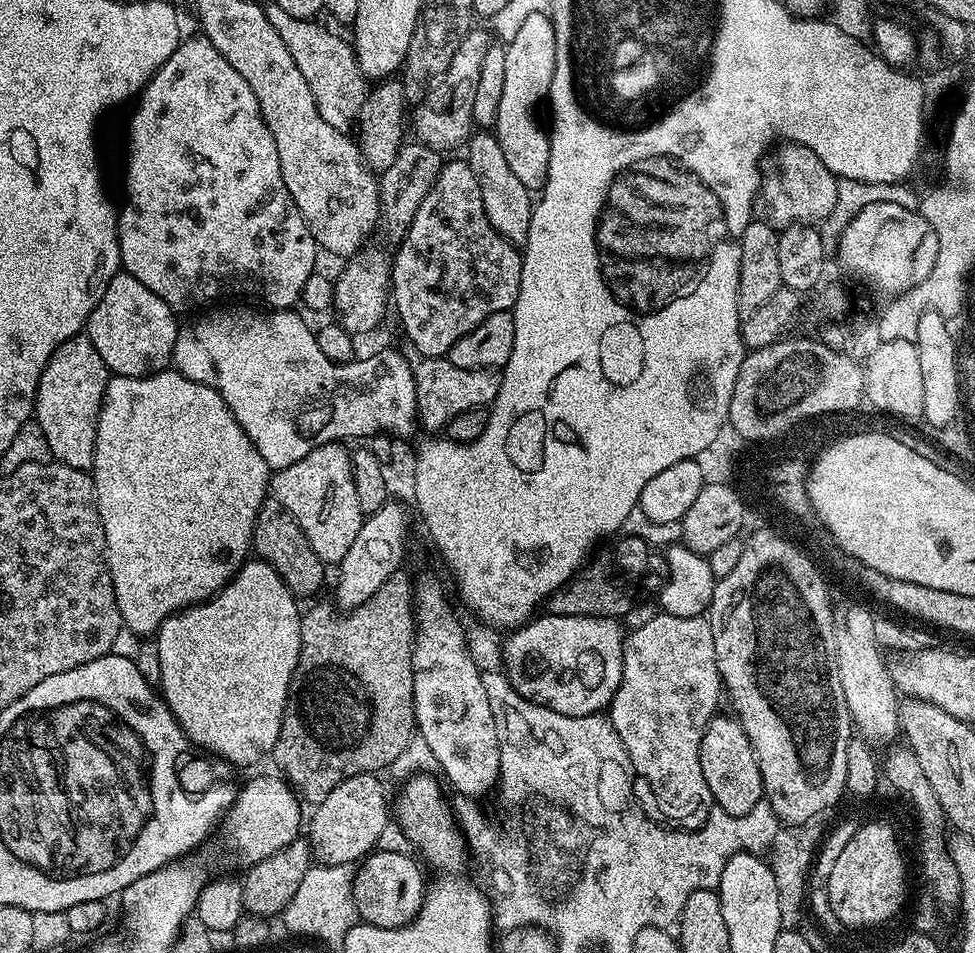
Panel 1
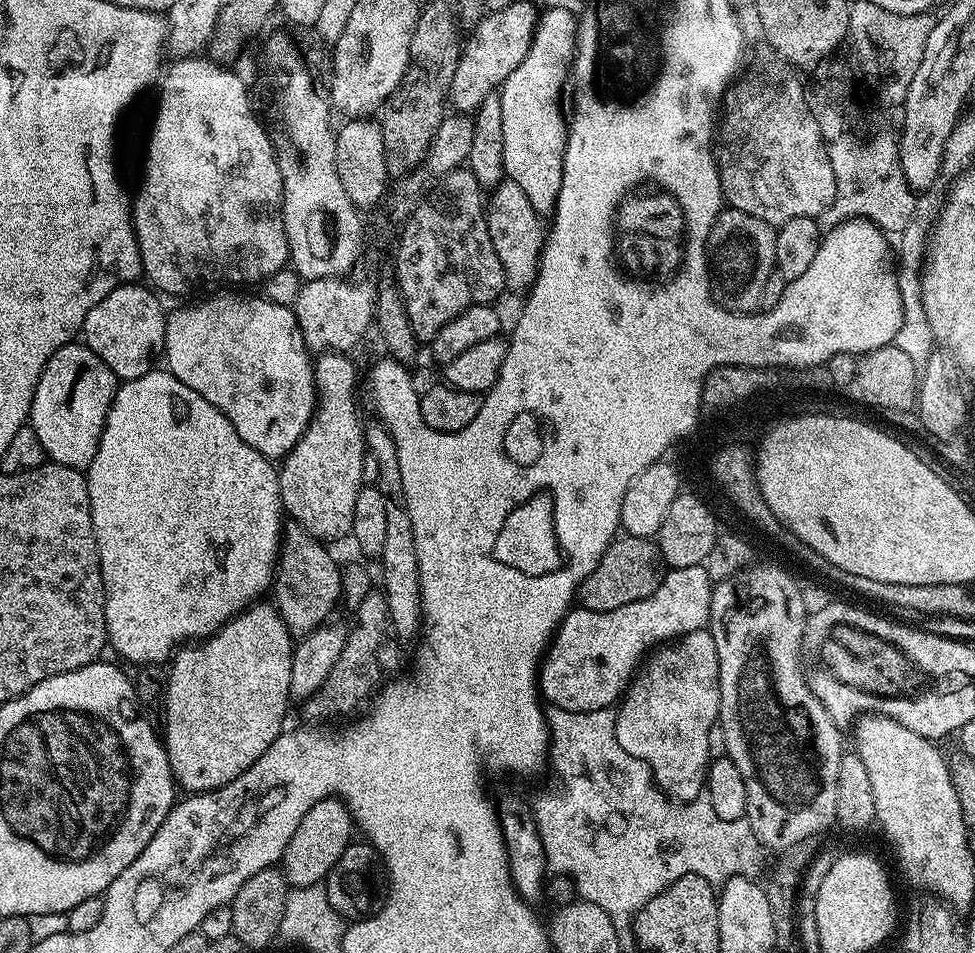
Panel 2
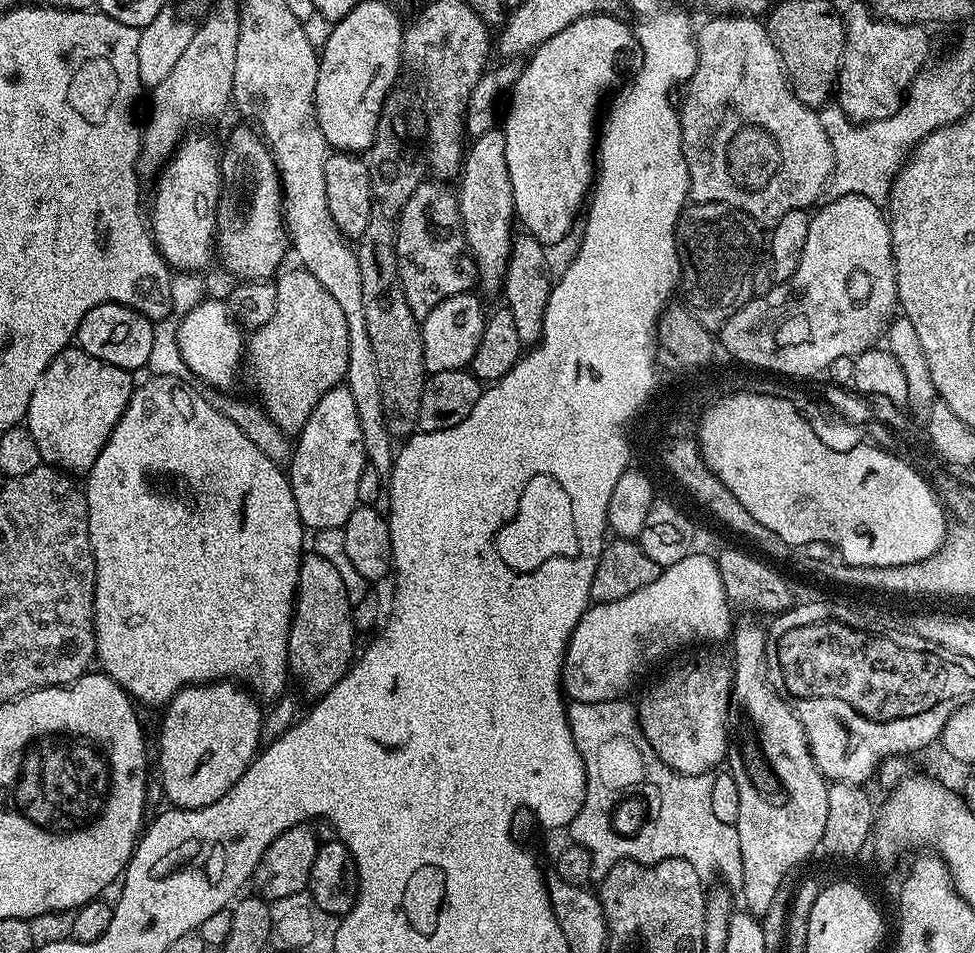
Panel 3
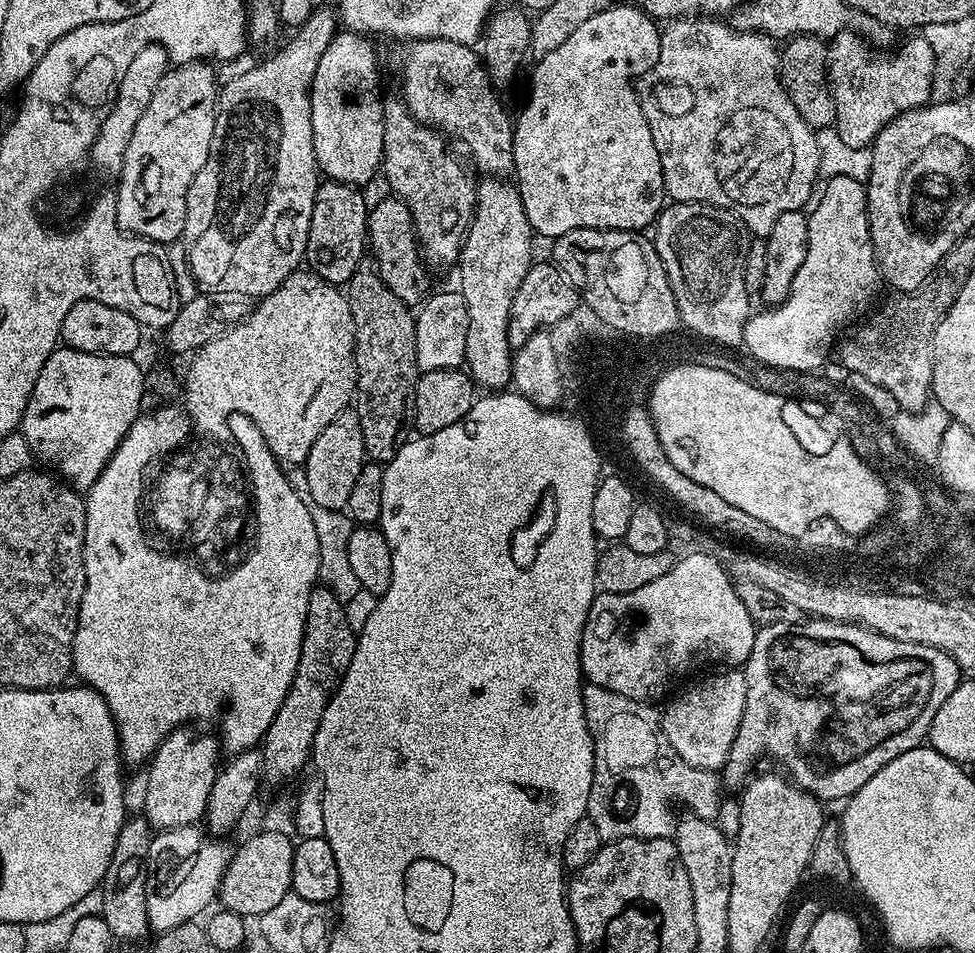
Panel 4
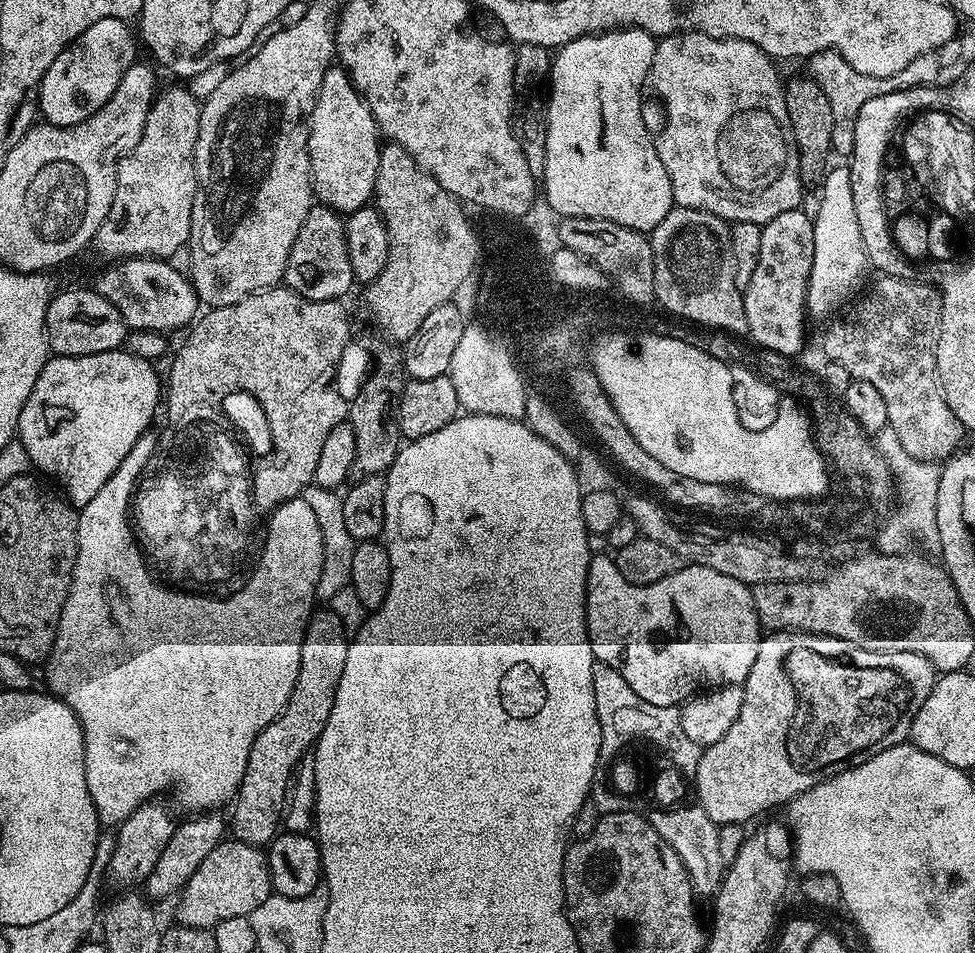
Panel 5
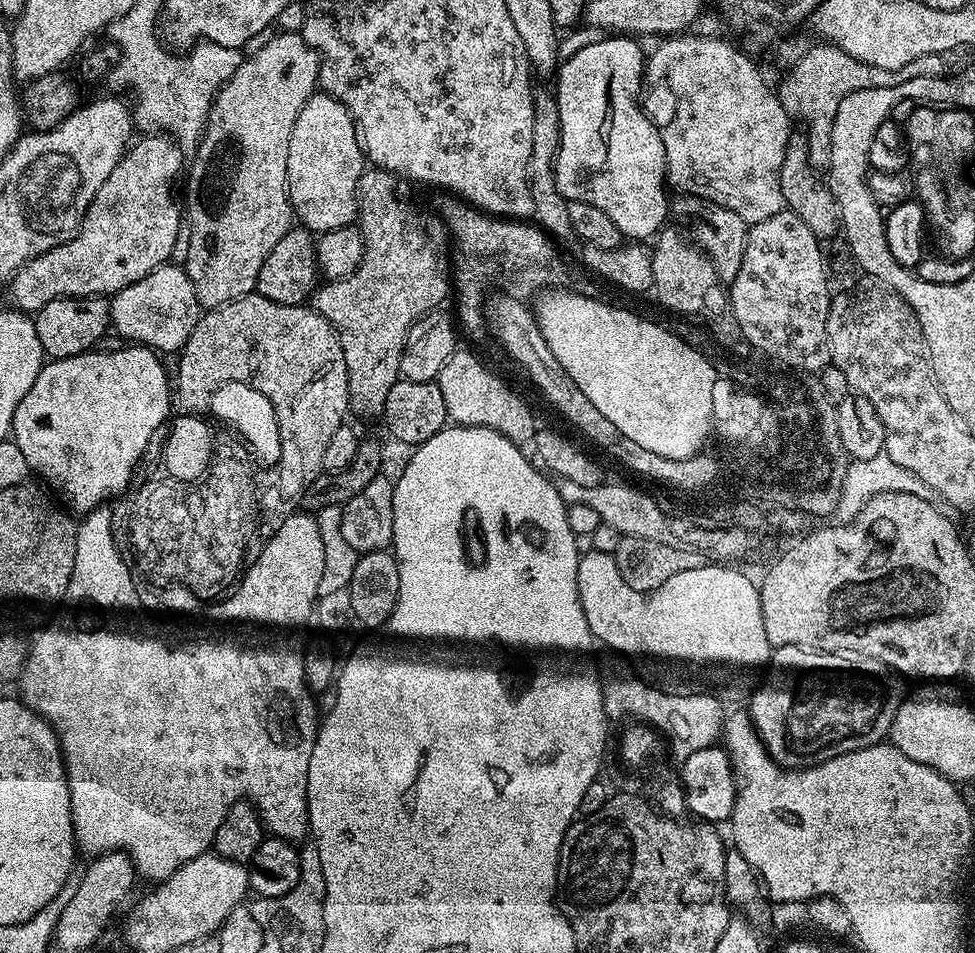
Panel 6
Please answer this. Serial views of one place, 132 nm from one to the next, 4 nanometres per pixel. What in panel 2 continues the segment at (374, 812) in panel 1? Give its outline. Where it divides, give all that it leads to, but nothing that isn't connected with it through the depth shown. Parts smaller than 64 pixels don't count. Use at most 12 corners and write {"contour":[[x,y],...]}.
{"contour":[[347,804],[303,809],[284,847],[292,888],[327,880],[353,843]]}

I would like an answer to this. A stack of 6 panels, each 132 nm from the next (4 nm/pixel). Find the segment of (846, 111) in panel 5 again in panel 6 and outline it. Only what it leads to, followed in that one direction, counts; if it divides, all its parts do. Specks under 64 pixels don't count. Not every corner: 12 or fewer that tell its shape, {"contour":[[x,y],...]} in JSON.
{"contour":[[816,42],[778,84],[804,120],[810,162],[827,169],[838,102],[854,90],[943,76],[943,55],[898,70]]}

